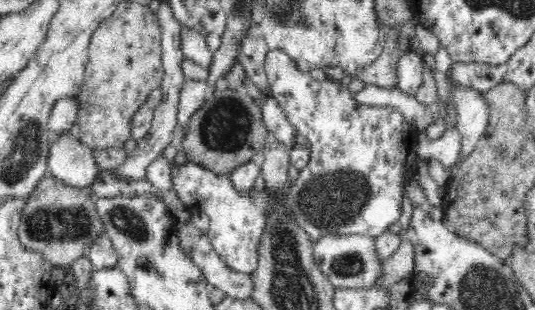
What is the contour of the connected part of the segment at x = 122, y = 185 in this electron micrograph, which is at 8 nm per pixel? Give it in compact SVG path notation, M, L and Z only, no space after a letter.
M99 169L92 182L87 185L91 196L94 199L110 198L110 196L122 196L132 195L134 192L148 192L154 190L154 192L161 192L156 186L154 186L147 177L142 179L132 178L131 176L125 176L121 172L117 172L117 169Z

